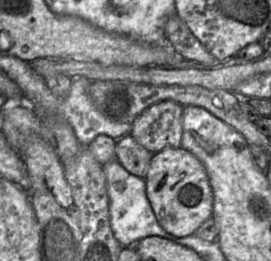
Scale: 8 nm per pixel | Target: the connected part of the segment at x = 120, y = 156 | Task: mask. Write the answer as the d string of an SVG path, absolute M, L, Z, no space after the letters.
M130 135L115 141L115 155L120 165L130 174L144 179L154 153L142 147Z

